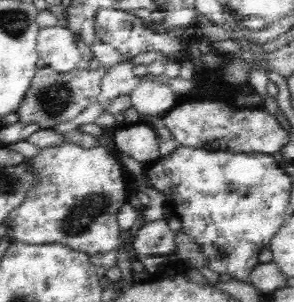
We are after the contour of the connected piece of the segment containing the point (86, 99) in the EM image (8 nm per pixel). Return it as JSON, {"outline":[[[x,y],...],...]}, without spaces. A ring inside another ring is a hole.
{"outline":[[[84,66],[67,73],[59,73],[51,68],[41,68],[32,79],[31,86],[27,89],[22,104],[18,106],[16,113],[18,122],[34,122],[41,129],[51,129],[61,122],[69,122],[78,114],[81,114],[89,104],[93,104],[100,96],[101,82],[107,74],[107,67],[99,67],[97,70],[89,70]]]}

